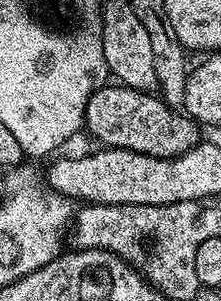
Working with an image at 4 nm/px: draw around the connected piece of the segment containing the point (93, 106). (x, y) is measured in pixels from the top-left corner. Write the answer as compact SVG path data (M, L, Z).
M122 85L97 88L89 97L83 121L86 134L91 134L104 148L131 150L149 157L177 158L201 141L200 124L190 115L163 102L158 94Z

